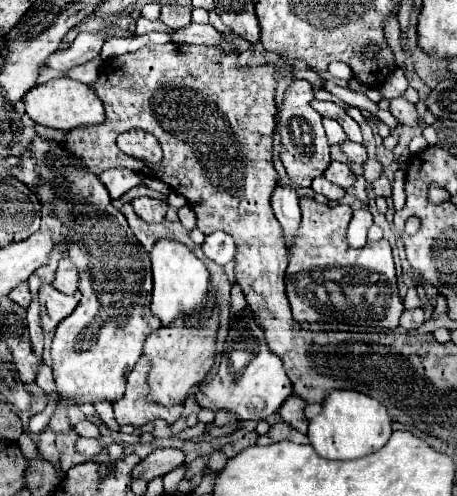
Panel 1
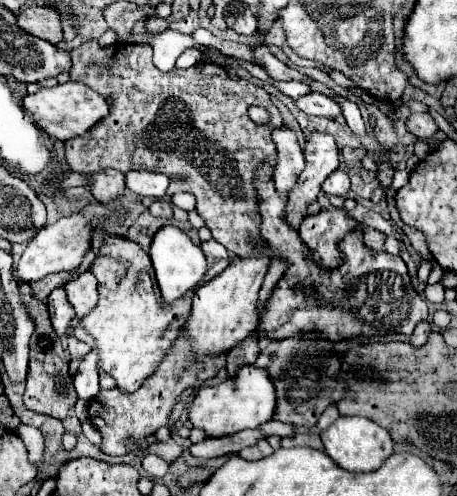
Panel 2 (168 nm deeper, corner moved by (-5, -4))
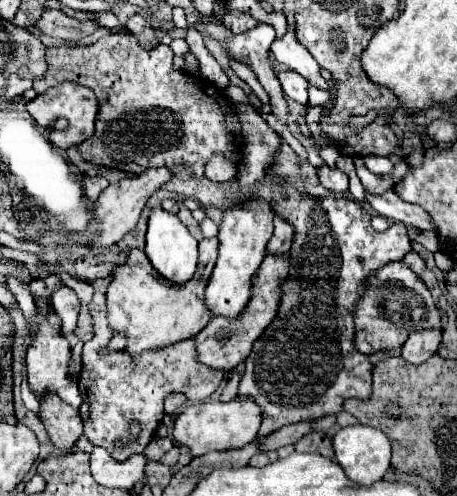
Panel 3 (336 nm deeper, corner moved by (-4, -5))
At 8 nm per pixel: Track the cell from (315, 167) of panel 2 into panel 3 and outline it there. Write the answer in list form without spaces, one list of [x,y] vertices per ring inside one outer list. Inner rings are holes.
[[[275,213],[275,231],[267,243],[267,253],[285,255],[289,253],[291,243],[293,243],[293,225],[287,219],[283,219],[279,213]]]

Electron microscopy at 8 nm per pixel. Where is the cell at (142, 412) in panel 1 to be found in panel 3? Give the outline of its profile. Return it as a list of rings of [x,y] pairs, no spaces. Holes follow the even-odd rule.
[[[101,291],[93,293],[89,313],[93,319],[93,339],[83,345],[83,371],[79,375],[79,391],[83,395],[83,403],[79,407],[85,425],[83,435],[93,445],[105,447],[115,461],[127,461],[133,453],[143,453],[147,443],[153,439],[153,433],[157,431],[165,415],[163,399],[171,391],[187,391],[189,401],[203,401],[219,387],[221,379],[225,379],[227,373],[201,365],[201,361],[197,359],[195,339],[185,339],[161,351],[149,351],[149,355],[141,355],[137,363],[129,363],[129,355],[121,351],[113,351],[101,357],[99,349],[105,347],[113,337],[107,327],[105,295]],[[131,421],[141,423],[141,435],[137,441],[129,437]],[[115,441],[123,441],[123,447],[117,449]]]

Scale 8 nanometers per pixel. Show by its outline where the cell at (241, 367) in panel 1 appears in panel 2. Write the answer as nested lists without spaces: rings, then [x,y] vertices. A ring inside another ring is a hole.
[[[244,366],[238,370],[236,378],[228,378],[226,382],[212,388],[200,388],[190,404],[188,420],[194,428],[200,428],[206,438],[230,436],[246,428],[260,428],[264,422],[272,420],[274,400],[276,390],[266,370],[260,370],[256,366]]]

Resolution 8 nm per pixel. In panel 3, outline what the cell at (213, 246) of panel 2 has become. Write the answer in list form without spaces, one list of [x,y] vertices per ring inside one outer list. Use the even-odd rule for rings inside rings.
[[[202,239],[199,241],[199,260],[197,271],[187,285],[173,287],[171,283],[163,281],[161,275],[153,269],[147,255],[139,249],[131,249],[127,261],[117,267],[107,285],[107,323],[113,333],[125,333],[127,345],[125,353],[133,359],[145,351],[161,349],[185,339],[195,337],[211,319],[209,309],[203,303],[203,291],[211,277],[211,271],[217,261],[217,247],[219,239]]]

